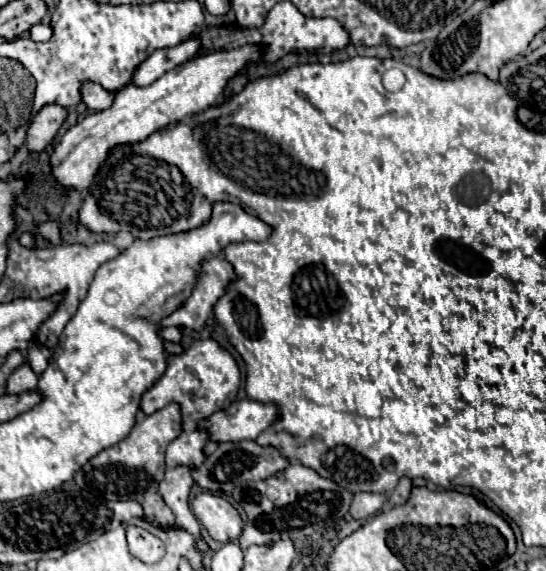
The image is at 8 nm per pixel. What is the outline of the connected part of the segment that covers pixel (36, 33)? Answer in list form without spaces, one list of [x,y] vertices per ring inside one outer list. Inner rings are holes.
[[[35,24],[35,26],[31,26],[31,30],[29,30],[29,38],[37,40],[37,42],[45,42],[45,40],[49,40],[51,34],[53,34],[53,32],[51,32],[49,24]]]

